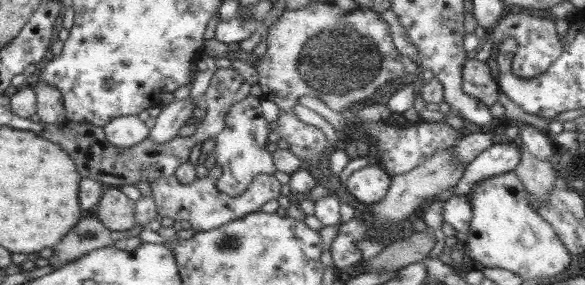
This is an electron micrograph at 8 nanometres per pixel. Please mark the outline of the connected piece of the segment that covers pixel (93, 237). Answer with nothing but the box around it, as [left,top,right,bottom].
[48,214,143,266]

